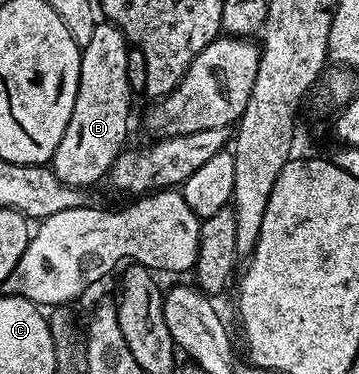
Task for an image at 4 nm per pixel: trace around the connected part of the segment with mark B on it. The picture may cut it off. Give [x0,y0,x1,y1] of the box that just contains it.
[52,23,132,187]

